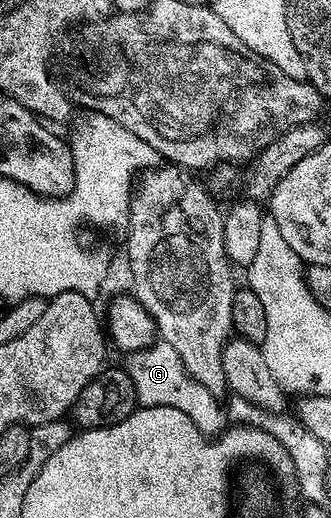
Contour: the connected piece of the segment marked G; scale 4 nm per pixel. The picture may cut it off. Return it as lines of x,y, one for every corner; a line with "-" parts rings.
160,340
154,341
147,350
138,350
126,361
128,362
125,363
125,369
135,384
137,400
141,406
178,408
179,412
191,419
195,428
208,438
216,437
224,429
226,422
217,402
218,397
190,377
178,352
171,344

